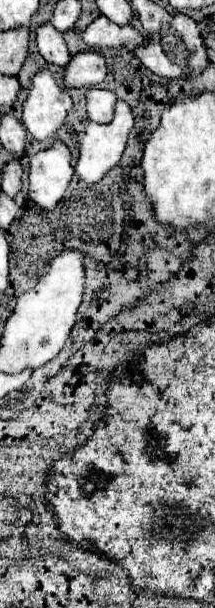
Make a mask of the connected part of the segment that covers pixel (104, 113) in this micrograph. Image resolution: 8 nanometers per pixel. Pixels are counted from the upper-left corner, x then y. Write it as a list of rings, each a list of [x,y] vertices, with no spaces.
[[[92,88],[86,96],[88,104],[88,118],[98,124],[108,124],[114,118],[114,106],[116,106],[116,94],[100,88]]]

